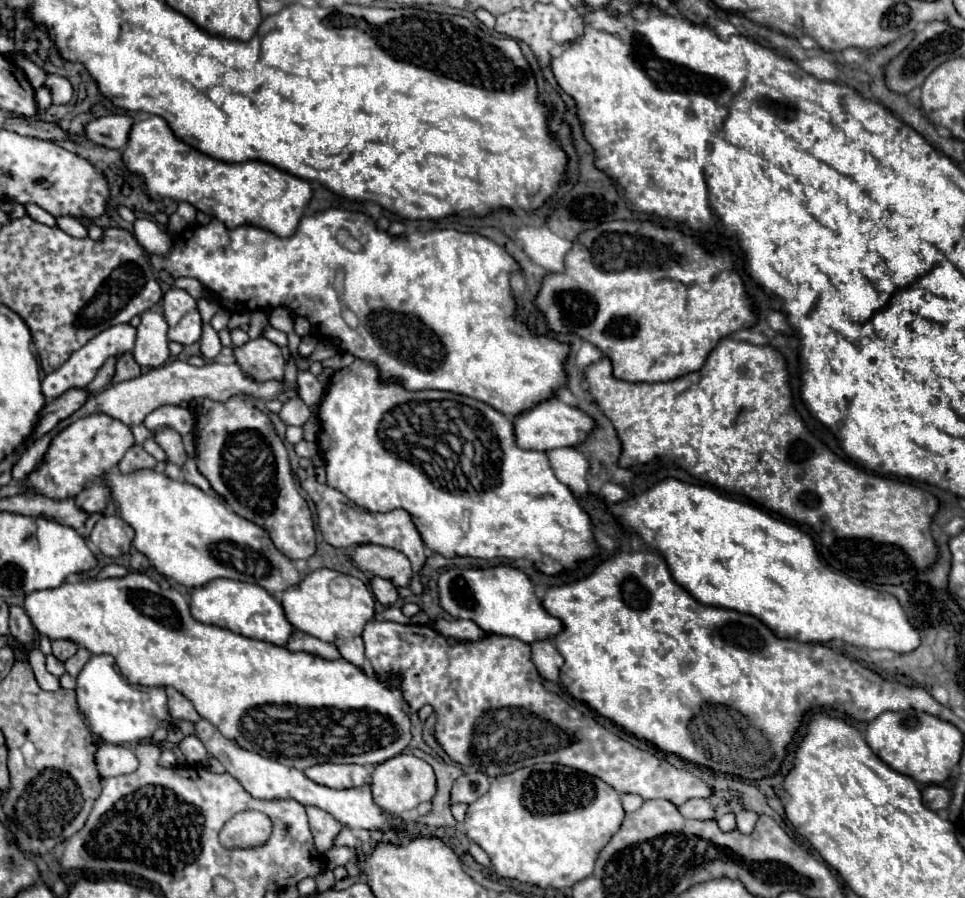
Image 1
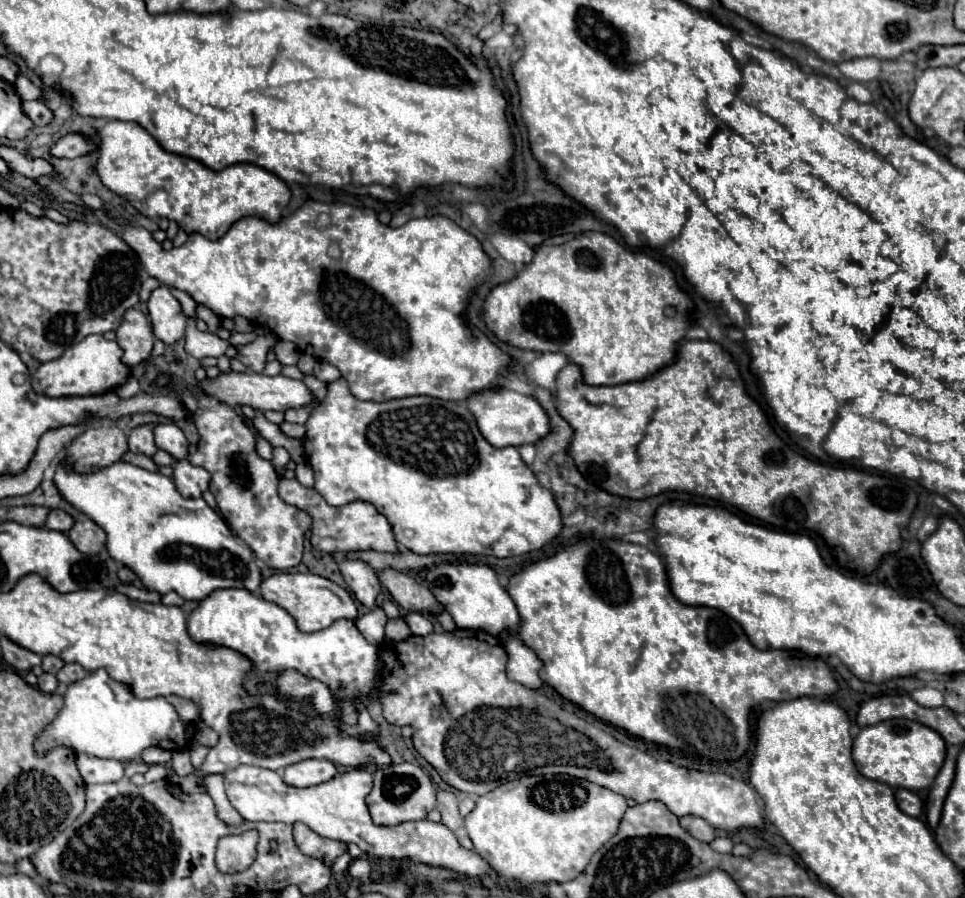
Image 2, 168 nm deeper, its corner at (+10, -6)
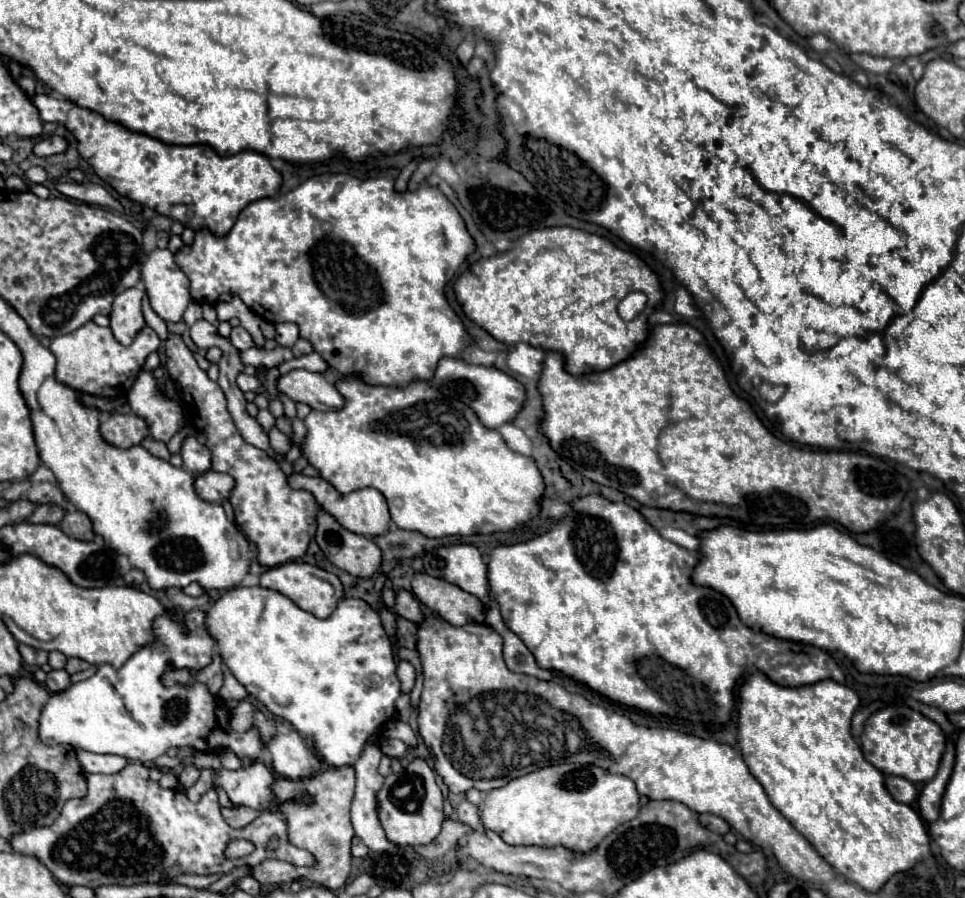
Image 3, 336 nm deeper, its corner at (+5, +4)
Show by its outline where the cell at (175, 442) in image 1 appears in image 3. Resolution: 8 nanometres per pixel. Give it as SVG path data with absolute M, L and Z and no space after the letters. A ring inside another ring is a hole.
M206 470L206 472L194 476L194 486L196 486L196 492L200 498L222 504L224 500L228 500L230 490L234 488L234 480L228 474L222 474L216 470Z

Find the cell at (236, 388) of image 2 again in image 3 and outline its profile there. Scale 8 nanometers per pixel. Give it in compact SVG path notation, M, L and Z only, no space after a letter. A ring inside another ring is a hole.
M290 370L278 378L276 388L290 400L304 402L314 410L338 410L344 404L340 392L324 374L308 370Z

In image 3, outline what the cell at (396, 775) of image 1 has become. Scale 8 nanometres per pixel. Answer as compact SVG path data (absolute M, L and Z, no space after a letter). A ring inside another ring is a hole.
M410 760L400 774L384 778L378 790L378 820L390 842L400 846L430 844L438 834L444 820L444 796L436 784L434 770L422 760Z

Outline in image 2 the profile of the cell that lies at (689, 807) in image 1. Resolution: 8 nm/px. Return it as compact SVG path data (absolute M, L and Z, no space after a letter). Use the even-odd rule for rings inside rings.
M685 816L685 818L681 818L681 826L689 834L693 834L693 838L697 838L701 842L711 842L715 838L715 830L703 818L689 818L689 816Z

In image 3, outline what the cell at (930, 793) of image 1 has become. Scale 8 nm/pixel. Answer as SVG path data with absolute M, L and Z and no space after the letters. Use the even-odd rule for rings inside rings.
M886 776L886 788L894 800L904 804L914 804L918 792L910 780L902 780L900 776Z

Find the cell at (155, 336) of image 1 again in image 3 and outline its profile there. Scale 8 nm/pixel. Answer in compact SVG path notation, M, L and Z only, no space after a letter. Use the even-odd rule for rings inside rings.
M130 288L114 298L110 312L110 328L116 340L124 346L132 344L134 336L146 326L140 306L142 296L144 296L142 288Z

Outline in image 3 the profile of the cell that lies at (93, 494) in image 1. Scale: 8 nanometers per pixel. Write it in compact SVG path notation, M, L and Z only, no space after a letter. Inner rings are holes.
M42 504L34 510L34 514L28 518L32 524L60 524L64 516L64 510L56 504Z

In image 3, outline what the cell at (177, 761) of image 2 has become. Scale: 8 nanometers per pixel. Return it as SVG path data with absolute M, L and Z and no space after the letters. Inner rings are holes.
M190 764L190 766L186 766L186 768L180 772L178 780L180 780L180 784L182 784L184 788L190 788L190 786L198 780L198 776L200 776L200 770Z

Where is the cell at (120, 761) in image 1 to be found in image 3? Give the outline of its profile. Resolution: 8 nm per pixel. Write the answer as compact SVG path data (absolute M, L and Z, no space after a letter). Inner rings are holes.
M78 750L78 760L84 768L84 772L98 772L98 774L114 774L120 772L128 760L122 756L114 756L114 754L94 754L94 752L86 752L86 750Z

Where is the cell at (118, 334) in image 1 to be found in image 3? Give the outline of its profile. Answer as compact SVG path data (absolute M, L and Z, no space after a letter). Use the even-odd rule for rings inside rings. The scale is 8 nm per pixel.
M94 322L82 328L58 336L50 342L50 352L56 356L56 380L78 392L88 392L92 396L120 398L132 388L142 364L150 352L160 346L160 338L152 328L142 328L130 346L122 346L110 328L100 328Z

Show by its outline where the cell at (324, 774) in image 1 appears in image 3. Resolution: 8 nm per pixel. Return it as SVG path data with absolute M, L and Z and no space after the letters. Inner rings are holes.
M278 732L268 744L268 750L272 752L272 768L290 780L306 780L322 766L320 758L308 748L298 732Z

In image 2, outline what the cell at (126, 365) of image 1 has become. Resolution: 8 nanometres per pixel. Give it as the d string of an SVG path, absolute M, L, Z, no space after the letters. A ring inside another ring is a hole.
M131 376L131 378L129 378L129 382L125 382L123 386L119 386L115 392L117 392L117 394L121 394L121 398L131 398L133 394L137 394L137 392L139 392L139 382Z

